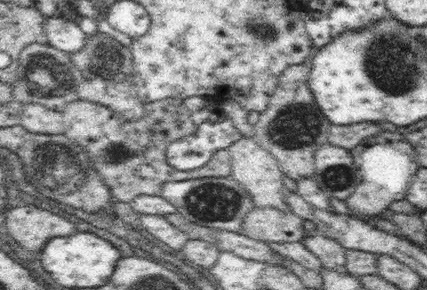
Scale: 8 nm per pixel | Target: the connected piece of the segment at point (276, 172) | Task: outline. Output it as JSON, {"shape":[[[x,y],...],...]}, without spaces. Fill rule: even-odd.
{"shape":[[[241,136],[228,148],[231,156],[231,177],[238,182],[243,189],[248,191],[256,208],[276,208],[290,213],[291,209],[285,202],[284,176],[278,159],[262,148],[253,136]]]}

